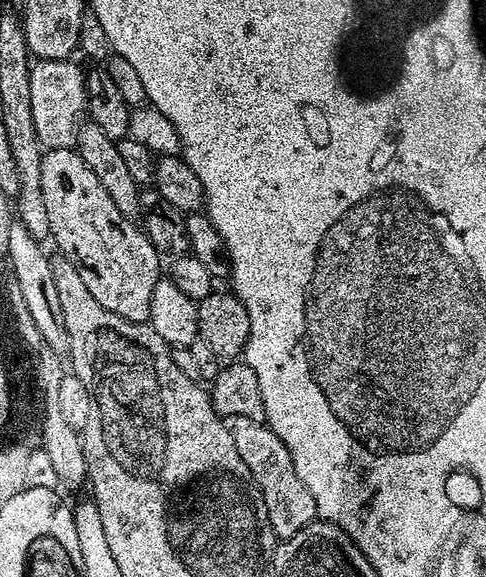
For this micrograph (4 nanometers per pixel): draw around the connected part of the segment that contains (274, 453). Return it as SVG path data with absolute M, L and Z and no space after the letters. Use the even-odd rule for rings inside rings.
M234 416L231 417L230 427L234 434L234 446L238 446L238 454L252 472L256 487L266 502L272 533L276 535L277 541L290 539L298 534L298 530L317 519L314 498L310 498L310 490L302 486L302 478L298 478L298 470L294 470L290 452L286 450L282 438L278 438L278 434L274 434L274 430L270 430L264 420Z

